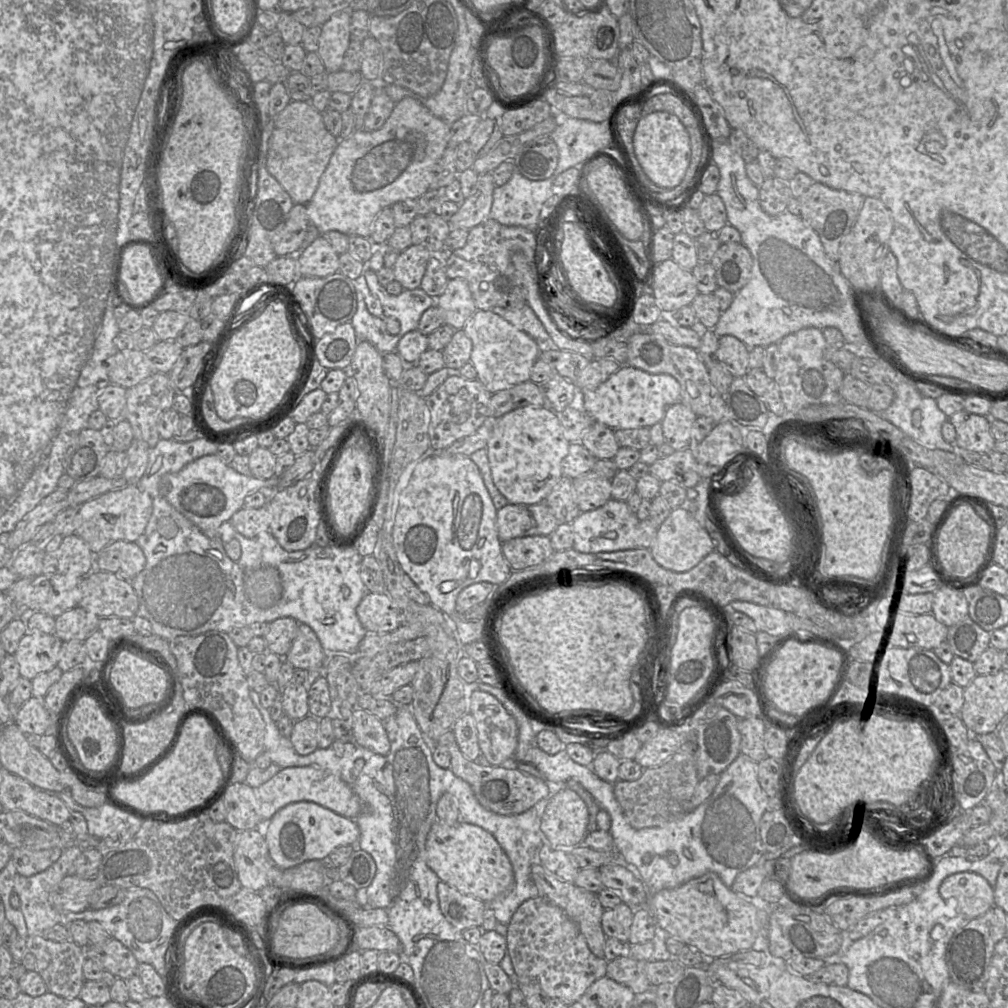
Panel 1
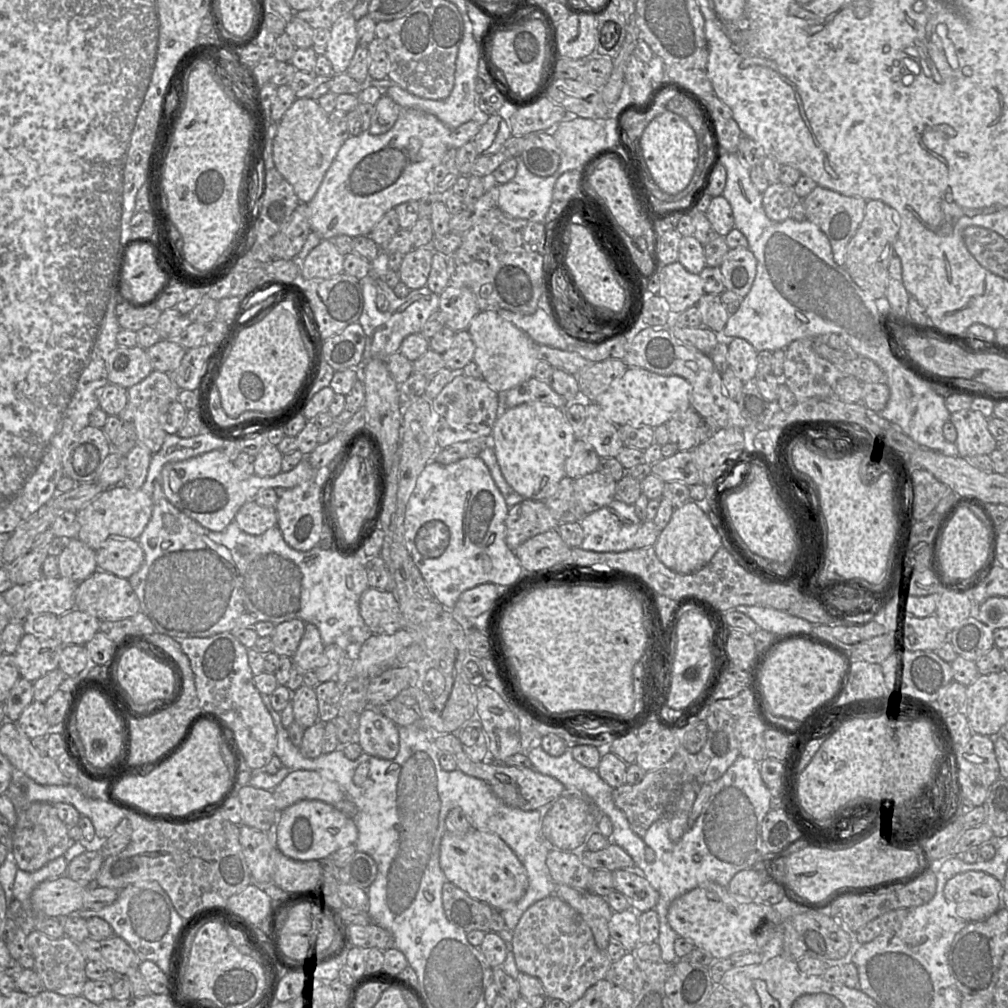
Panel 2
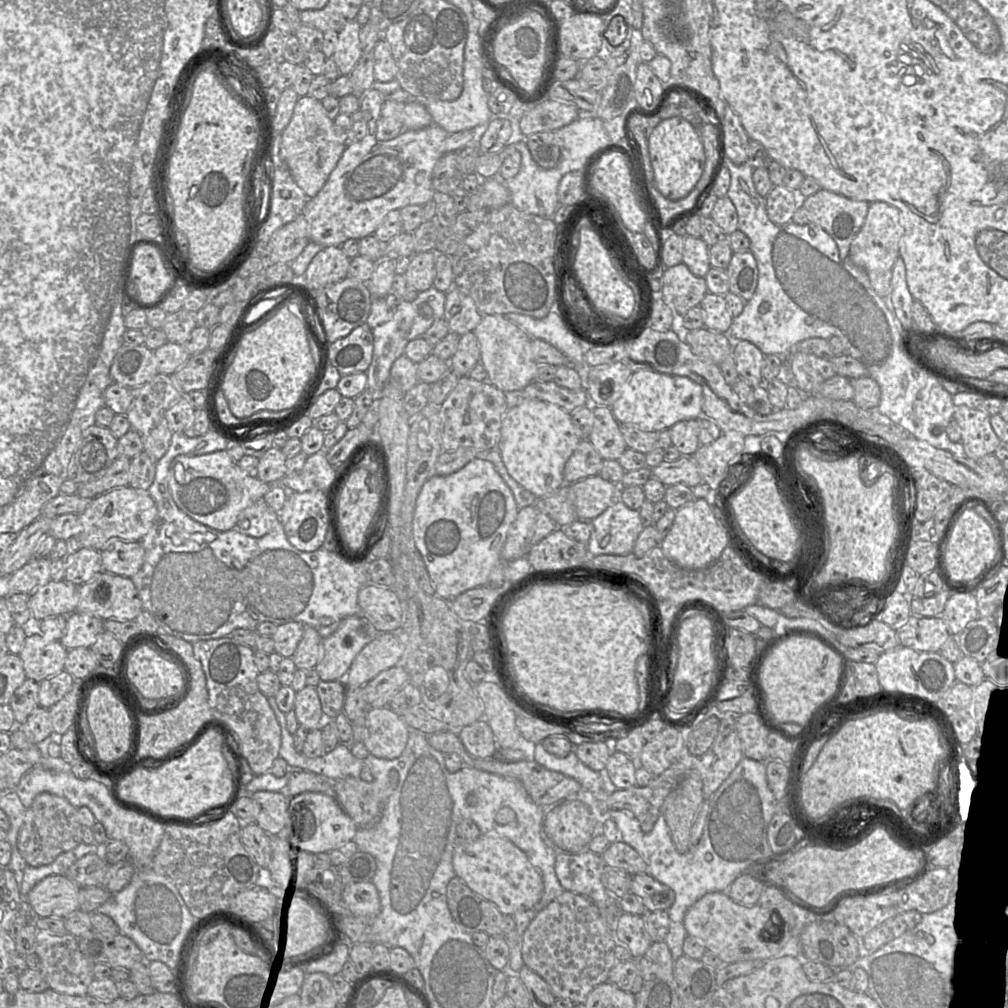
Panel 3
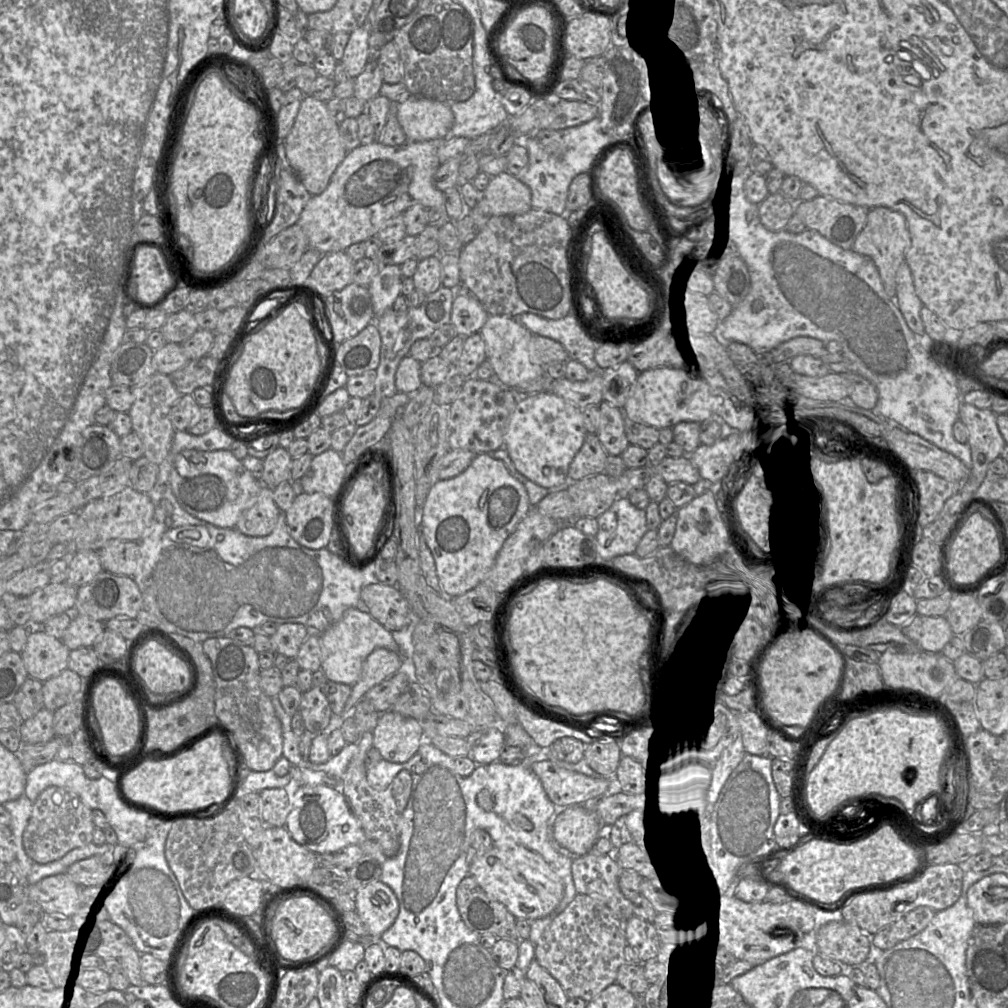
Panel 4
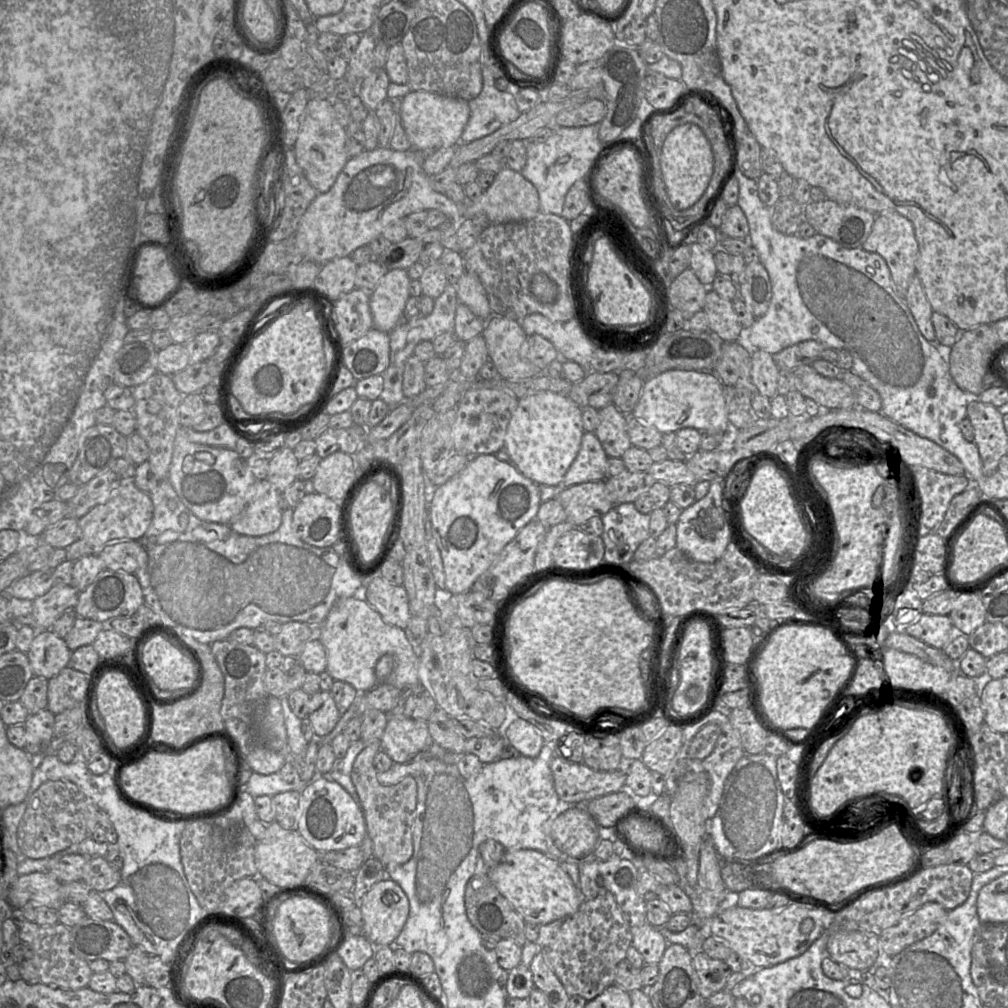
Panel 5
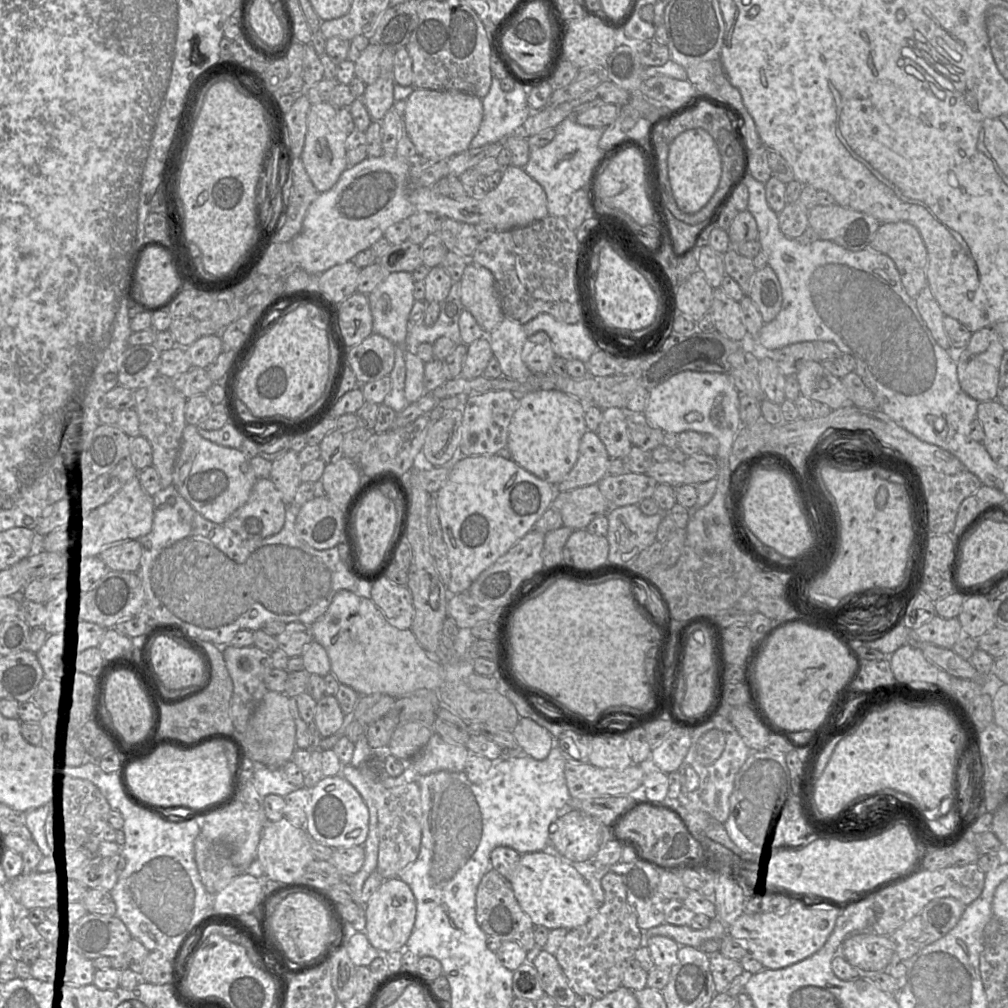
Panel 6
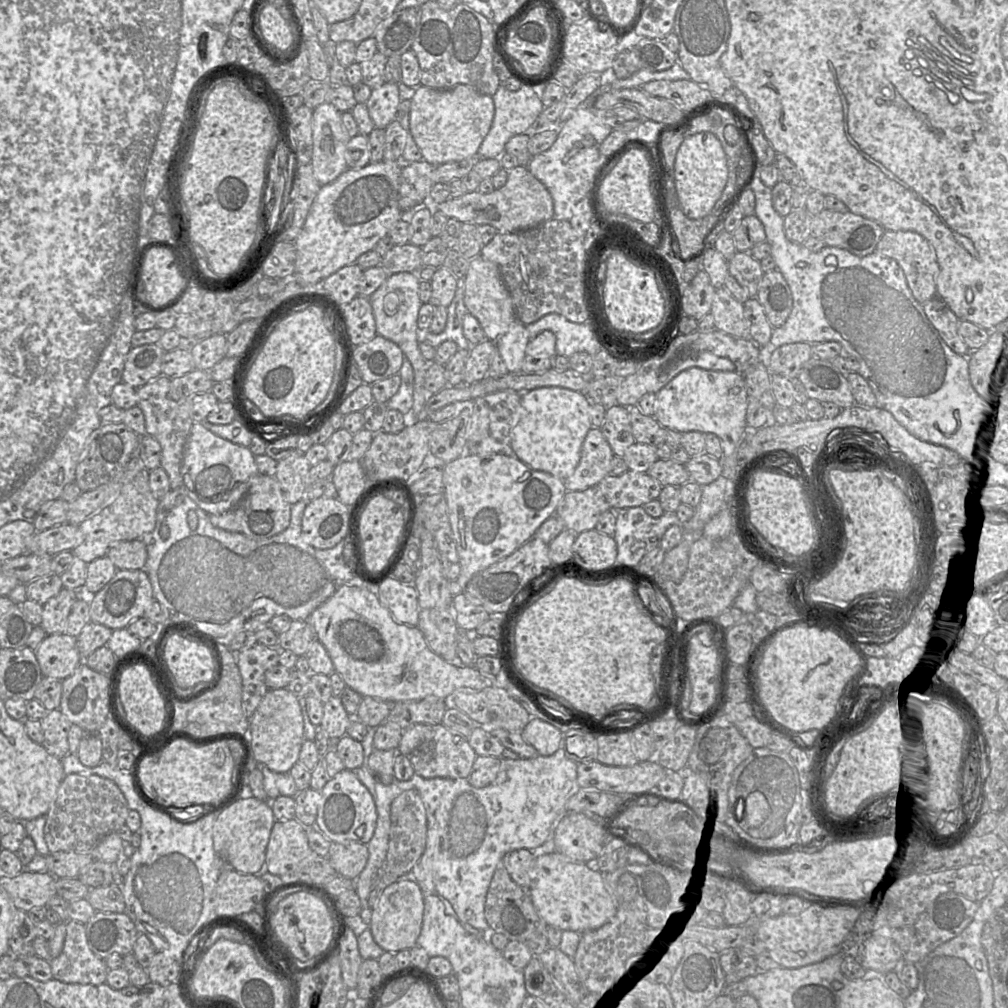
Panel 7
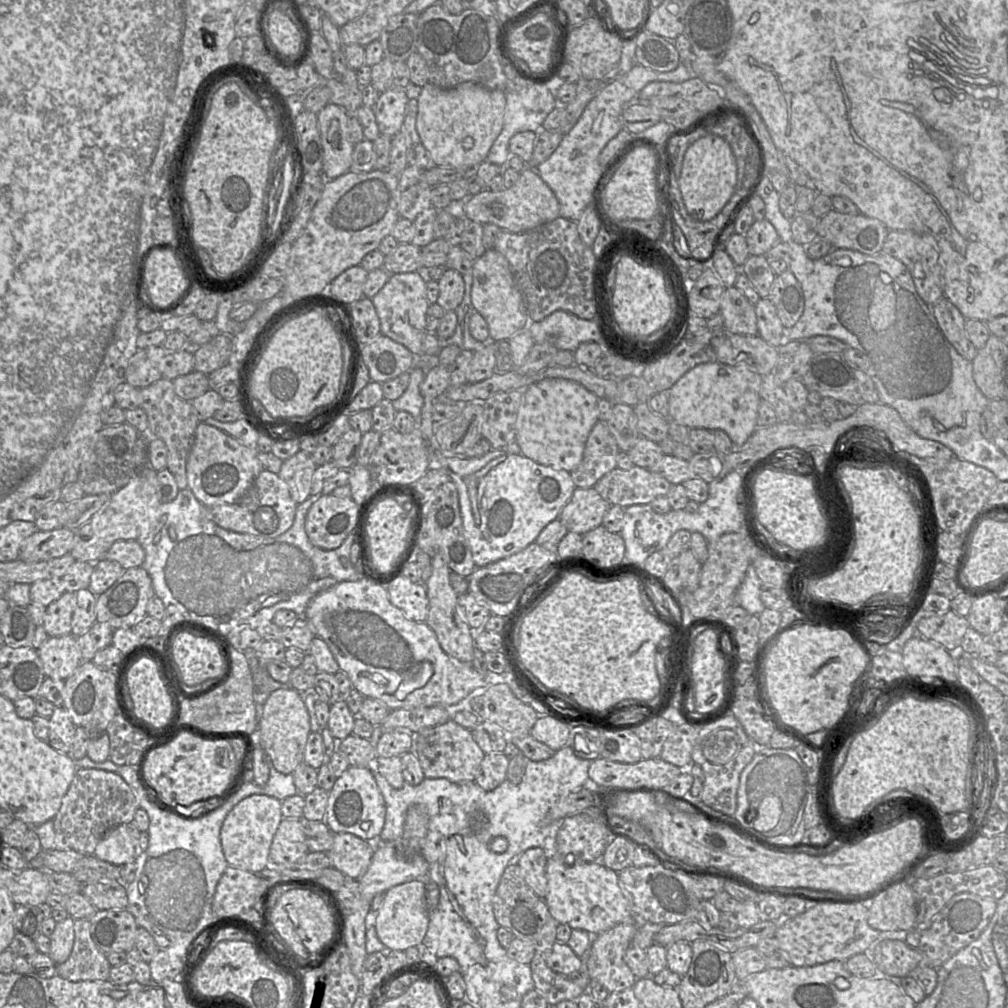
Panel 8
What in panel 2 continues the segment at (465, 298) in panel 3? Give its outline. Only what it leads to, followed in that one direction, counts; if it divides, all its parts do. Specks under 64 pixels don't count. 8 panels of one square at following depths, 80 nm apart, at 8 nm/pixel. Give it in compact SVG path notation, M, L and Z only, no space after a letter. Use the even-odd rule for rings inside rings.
M449 284L439 296L439 310L444 316L444 325L455 332L467 330L480 312L472 291L468 287Z

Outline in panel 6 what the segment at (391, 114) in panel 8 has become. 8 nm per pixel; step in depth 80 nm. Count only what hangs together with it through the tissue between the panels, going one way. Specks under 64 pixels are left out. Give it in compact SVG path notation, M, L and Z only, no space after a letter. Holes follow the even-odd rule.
M379 77L374 83L366 86L365 92L361 98L356 98L356 99L362 99L362 101L365 104L365 107L368 111L368 114L373 121L380 122L383 119L383 117L385 116L385 114L387 113L387 111L392 108L392 106L395 102L394 95L393 95L394 84L395 84L395 82L393 81L393 79Z

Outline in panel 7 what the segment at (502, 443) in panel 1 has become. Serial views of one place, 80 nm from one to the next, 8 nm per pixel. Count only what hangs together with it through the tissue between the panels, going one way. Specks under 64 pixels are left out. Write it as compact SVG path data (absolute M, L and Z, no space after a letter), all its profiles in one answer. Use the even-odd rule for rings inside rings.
M547 386L525 392L518 410L518 420L511 430L510 446L522 462L534 470L565 480L580 461L583 442L592 428L591 401L581 392Z

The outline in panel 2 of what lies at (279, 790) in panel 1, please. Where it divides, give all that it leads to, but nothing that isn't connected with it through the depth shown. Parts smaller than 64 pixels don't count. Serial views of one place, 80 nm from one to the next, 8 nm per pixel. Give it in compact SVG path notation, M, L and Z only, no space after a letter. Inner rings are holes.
M291 771L272 791L279 811L302 800L320 800L335 806L346 799L344 790L316 771Z

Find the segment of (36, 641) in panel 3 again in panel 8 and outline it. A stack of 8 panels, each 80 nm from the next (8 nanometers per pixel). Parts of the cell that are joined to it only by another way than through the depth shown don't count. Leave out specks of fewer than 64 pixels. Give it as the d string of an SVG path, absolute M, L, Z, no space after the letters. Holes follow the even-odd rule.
M72 633L49 637L37 653L45 676L52 680L67 680L83 662L78 637Z

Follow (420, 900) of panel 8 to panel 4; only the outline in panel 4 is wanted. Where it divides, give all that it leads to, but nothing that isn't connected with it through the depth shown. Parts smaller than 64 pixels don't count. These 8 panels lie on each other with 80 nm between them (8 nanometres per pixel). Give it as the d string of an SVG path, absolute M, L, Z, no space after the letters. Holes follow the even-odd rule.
M376 881L362 887L353 896L356 912L365 924L369 937L372 940L380 940L399 913L399 904L394 892L385 883Z

